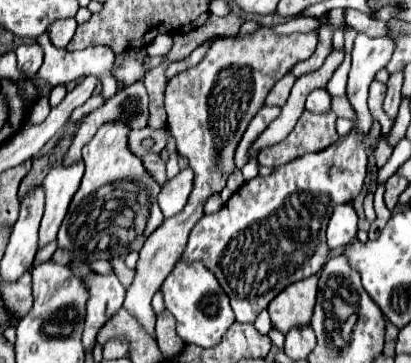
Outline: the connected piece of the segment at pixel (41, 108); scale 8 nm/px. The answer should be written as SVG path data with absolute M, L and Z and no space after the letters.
M39 98L39 100L33 104L33 110L31 110L31 118L33 118L33 122L43 122L43 120L47 118L49 110L51 110L49 100L47 100L47 98Z

